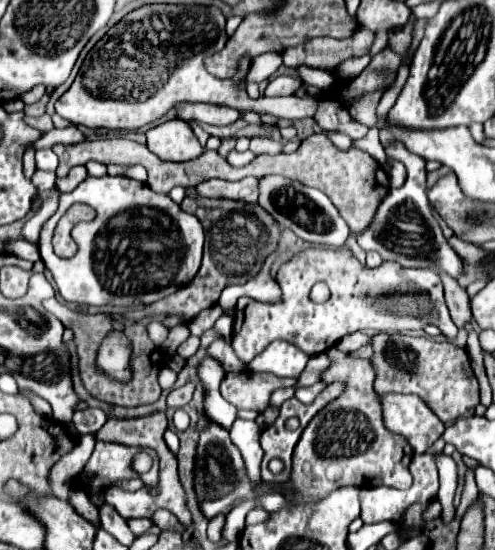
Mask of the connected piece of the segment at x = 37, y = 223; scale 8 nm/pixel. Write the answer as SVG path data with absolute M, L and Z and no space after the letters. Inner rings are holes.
M56 193L56 195L52 195L44 205L42 205L42 209L40 211L36 211L26 223L24 223L24 229L20 231L20 237L18 239L24 239L24 241L30 241L30 243L36 243L38 241L38 237L40 237L40 229L42 229L42 225L48 221L48 217L56 211L56 205L58 205L58 197L60 197L60 193Z

